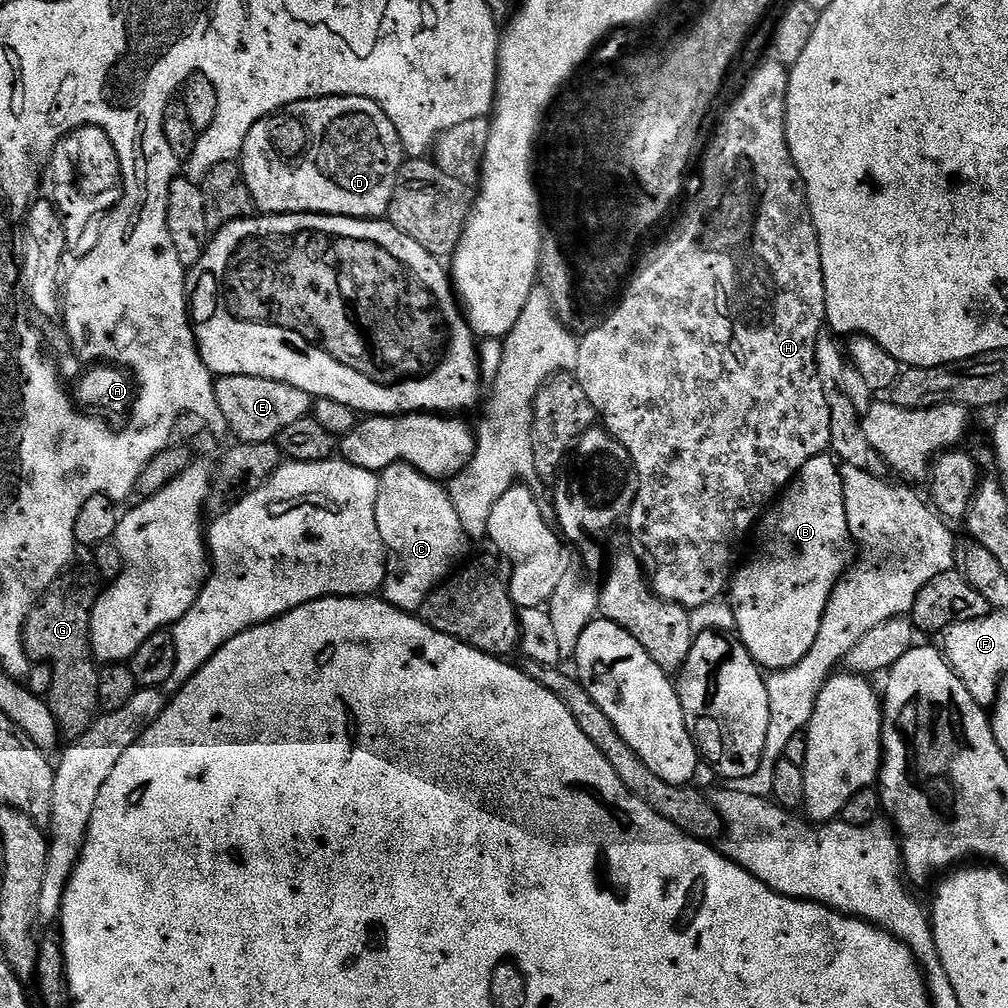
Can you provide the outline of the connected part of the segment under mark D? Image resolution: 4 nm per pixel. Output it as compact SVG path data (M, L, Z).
M323 96L317 100L303 100L294 102L273 112L271 116L265 116L250 130L250 134L242 137L238 163L246 186L252 195L252 203L261 213L279 214L282 212L318 212L325 216L359 216L361 218L380 218L384 211L394 204L396 185L400 175L400 168L406 163L406 153L402 142L398 138L398 130L390 118L386 118L384 111L370 98L358 98L357 96Z

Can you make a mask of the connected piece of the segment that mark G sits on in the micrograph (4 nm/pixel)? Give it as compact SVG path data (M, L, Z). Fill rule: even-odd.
M65 571L47 592L40 598L40 603L32 609L28 620L24 623L24 648L29 657L36 662L47 662L52 666L52 685L46 697L48 708L54 714L57 729L64 732L68 738L82 735L92 723L95 722L101 711L98 698L98 678L101 665L92 653L92 611L98 599L97 577L91 571L72 572Z

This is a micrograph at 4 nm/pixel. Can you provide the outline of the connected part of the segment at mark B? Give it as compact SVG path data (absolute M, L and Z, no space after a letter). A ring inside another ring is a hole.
M831 455L810 458L810 462L806 462L806 466L798 470L775 507L759 521L760 545L757 546L752 560L735 569L734 579L730 584L730 603L738 632L756 663L769 673L787 673L788 669L800 664L808 652L813 651L814 645L820 640L824 607L828 605L836 583L845 575L844 551L848 544L850 548L850 533L840 470L841 465Z

